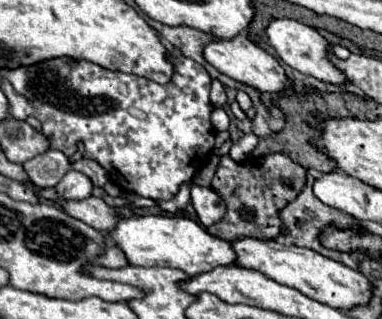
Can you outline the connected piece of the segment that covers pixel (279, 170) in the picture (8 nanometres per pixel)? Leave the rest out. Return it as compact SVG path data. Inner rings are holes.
M277 152L267 154L261 158L249 158L245 162L235 162L229 156L223 156L215 178L211 182L211 188L225 200L227 214L221 222L207 228L209 234L215 238L263 238L263 240L277 240L283 236L283 222L279 222L279 210L287 206L287 202L293 202L299 196L299 190L307 184L307 170L299 166L295 160L291 160L289 154ZM243 210L253 216L253 220L247 220L243 216Z

